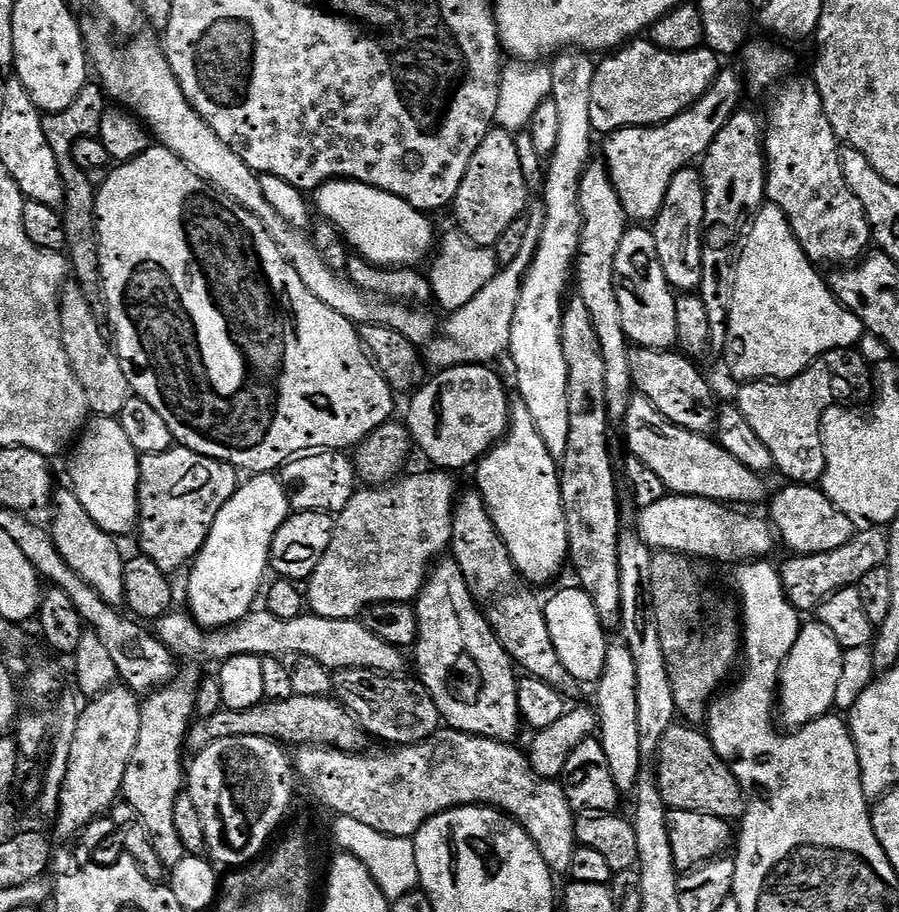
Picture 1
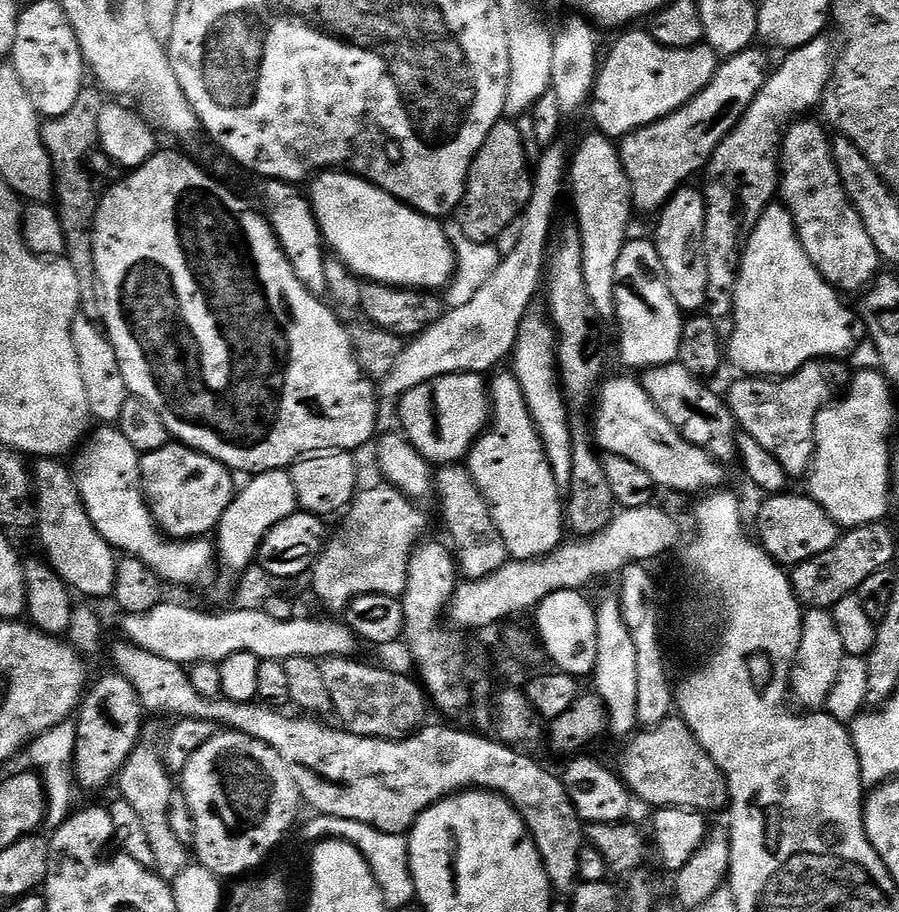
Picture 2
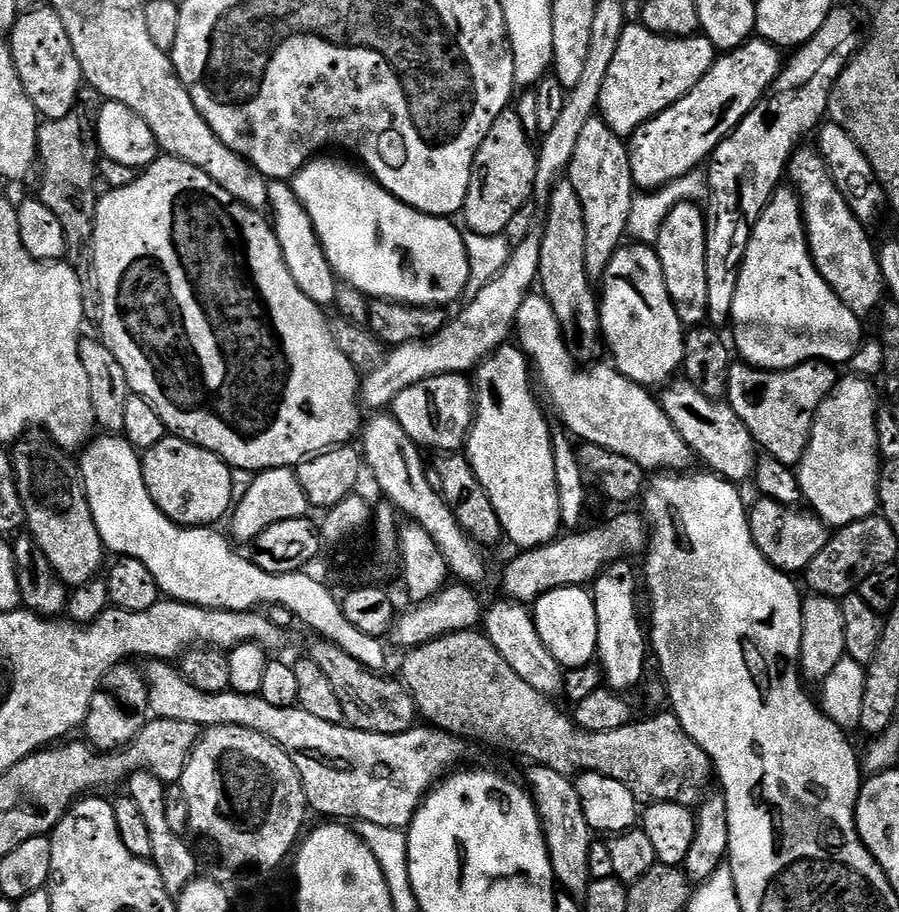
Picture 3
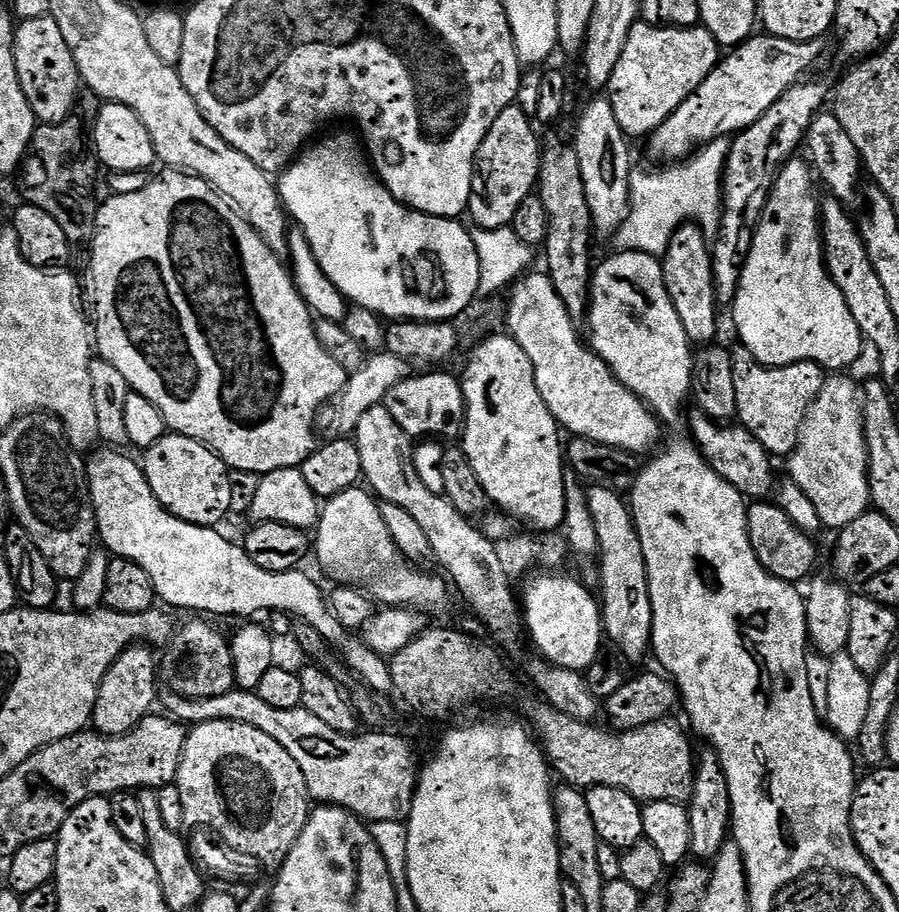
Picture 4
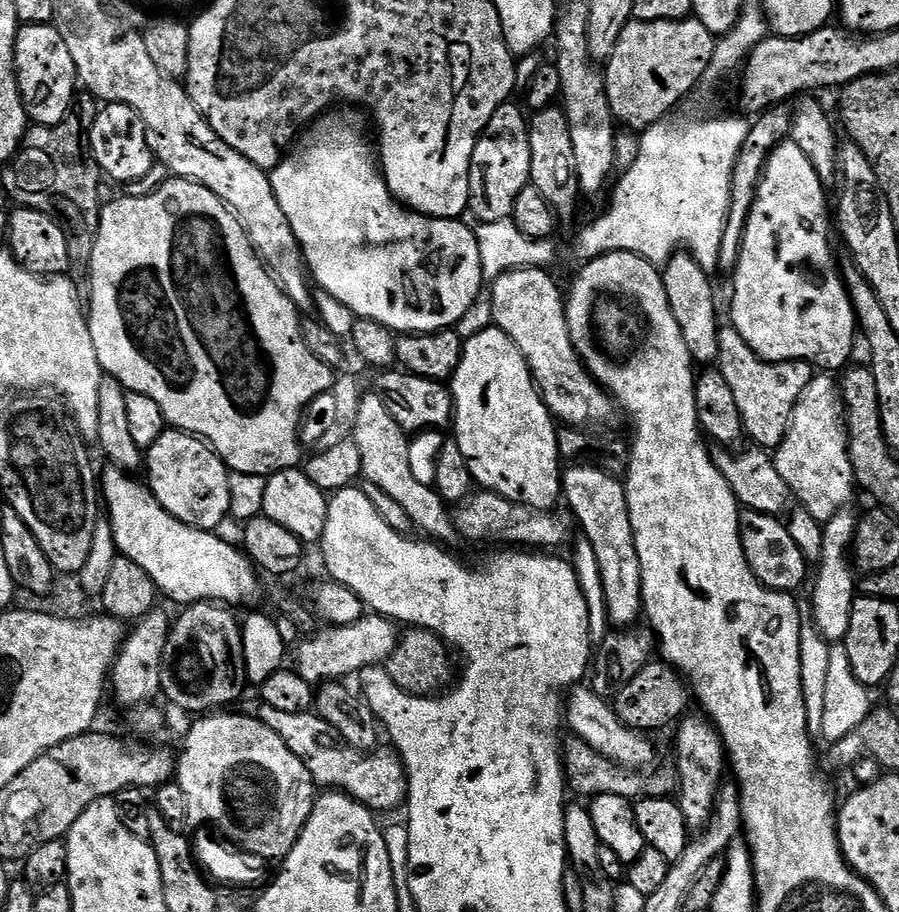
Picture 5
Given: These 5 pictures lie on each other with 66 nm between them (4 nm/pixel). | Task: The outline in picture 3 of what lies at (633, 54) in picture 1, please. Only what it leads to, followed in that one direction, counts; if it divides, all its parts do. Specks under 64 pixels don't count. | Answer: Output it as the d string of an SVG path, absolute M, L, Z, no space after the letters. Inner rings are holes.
M639 22L625 23L622 38L618 38L618 50L614 54L614 62L610 62L610 70L606 70L606 82L602 82L602 94L598 105L599 119L614 130L621 138L631 137L650 118L666 111L674 102L678 102L712 69L712 64L718 55L717 49L703 34L687 36L686 38L670 38L659 36L646 30Z

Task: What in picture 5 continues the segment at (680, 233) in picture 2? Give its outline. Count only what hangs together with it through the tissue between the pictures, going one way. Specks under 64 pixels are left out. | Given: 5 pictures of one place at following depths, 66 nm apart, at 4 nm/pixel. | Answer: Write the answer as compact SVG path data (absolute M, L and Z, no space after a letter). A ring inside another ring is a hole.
M679 251L663 265L662 275L666 286L666 298L674 314L674 322L682 330L682 338L690 350L693 361L708 366L716 360L720 328L716 324L716 292L712 289L709 273L705 272L691 252Z

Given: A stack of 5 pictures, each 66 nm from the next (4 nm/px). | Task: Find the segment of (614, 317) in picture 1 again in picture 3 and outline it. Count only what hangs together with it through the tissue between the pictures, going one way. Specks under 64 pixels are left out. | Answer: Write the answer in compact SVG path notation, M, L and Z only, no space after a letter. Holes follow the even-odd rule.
M594 118L586 122L567 168L566 179L574 186L574 190L578 190L578 199L582 201L582 214L586 222L586 270L593 278L603 277L606 266L610 266L610 258L614 258L616 251L625 243L634 199L627 143L621 136L614 134L614 130L610 130L604 120Z

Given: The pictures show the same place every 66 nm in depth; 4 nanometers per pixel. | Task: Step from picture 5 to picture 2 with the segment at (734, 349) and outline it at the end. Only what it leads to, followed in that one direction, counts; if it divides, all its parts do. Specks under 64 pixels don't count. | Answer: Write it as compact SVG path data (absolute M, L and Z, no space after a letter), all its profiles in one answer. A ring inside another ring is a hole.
M812 360L809 364L803 364L792 375L783 378L740 378L744 380L734 381L732 389L726 392L728 407L732 409L737 425L747 435L757 439L766 450L770 450L770 454L774 454L774 458L778 458L780 465L792 478L807 477L812 467L812 461L816 458L816 419L821 410L827 408L833 399L832 383L844 376L844 368L840 365L843 363L829 363L832 364L829 368L824 364L827 363Z

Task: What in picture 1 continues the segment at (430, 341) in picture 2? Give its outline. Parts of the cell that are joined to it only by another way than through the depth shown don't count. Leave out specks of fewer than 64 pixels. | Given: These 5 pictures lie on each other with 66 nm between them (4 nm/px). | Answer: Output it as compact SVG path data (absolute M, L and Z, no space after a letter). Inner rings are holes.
M533 205L527 215L526 235L522 240L520 253L514 262L501 267L494 279L486 284L466 304L449 315L446 326L447 336L437 337L426 350L427 363L435 369L443 370L462 364L488 364L498 356L504 356L510 342L510 331L513 326L514 311L517 310L518 298L521 297L521 286L524 276L532 265L538 242L541 240L542 226L545 222L543 205Z

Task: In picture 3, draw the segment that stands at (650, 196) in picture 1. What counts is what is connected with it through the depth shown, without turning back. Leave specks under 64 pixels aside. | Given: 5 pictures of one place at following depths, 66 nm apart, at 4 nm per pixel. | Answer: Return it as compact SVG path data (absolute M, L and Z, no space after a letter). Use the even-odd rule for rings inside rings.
M749 38L739 48L717 55L712 69L701 78L698 86L694 86L694 90L690 90L662 114L638 126L638 130L632 133L627 146L633 185L640 190L665 188L670 182L697 171L711 157L714 149L740 125L742 118L746 118L746 114L754 110L756 103L768 95L782 67L780 54L782 54L781 49L770 41Z

